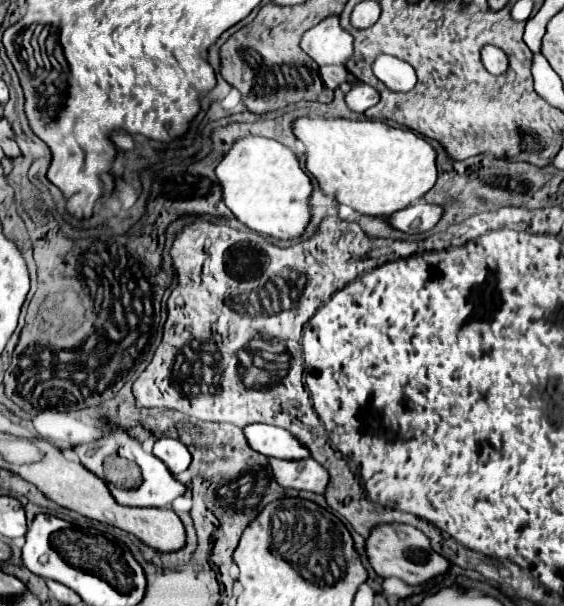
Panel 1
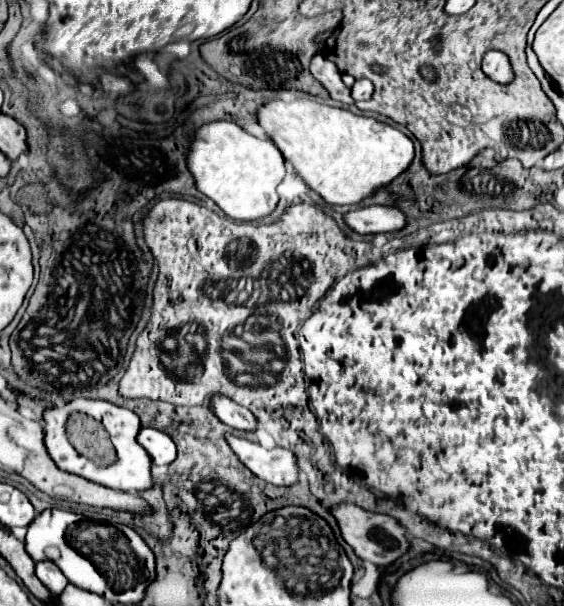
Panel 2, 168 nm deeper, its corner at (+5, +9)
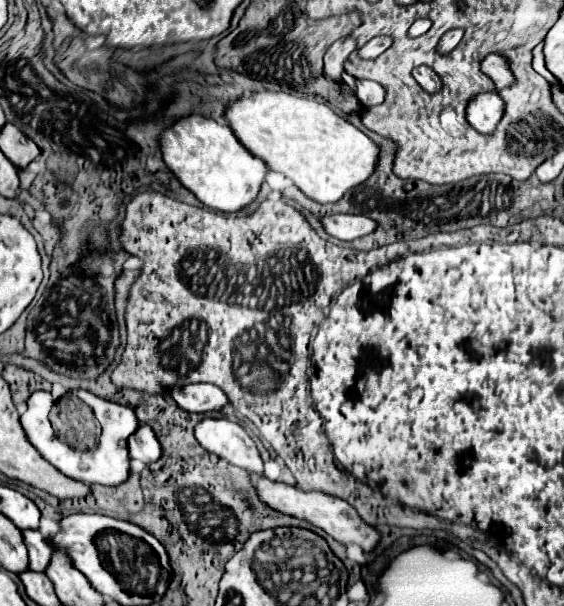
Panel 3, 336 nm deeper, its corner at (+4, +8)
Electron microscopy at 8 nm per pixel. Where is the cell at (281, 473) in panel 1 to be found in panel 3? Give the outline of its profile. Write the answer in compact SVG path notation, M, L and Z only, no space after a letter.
M204 418L196 426L194 436L206 450L214 452L226 462L246 470L252 476L264 476L264 460L254 440L242 426L220 418Z

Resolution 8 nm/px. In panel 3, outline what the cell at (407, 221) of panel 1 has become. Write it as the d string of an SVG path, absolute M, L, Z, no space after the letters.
M328 214L322 216L326 232L338 240L356 240L372 234L378 224L362 214Z

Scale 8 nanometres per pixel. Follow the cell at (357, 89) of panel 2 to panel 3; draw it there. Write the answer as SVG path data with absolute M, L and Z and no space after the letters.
M358 80L356 82L356 98L364 108L376 106L384 102L384 88L378 82L372 80Z

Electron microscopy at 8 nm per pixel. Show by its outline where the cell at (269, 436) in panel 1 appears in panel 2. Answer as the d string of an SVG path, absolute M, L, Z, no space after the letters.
M215 395L209 399L209 409L229 427L233 429L245 429L245 431L255 431L257 421L253 417L253 413L241 405L237 405L235 401L223 397L223 395Z

